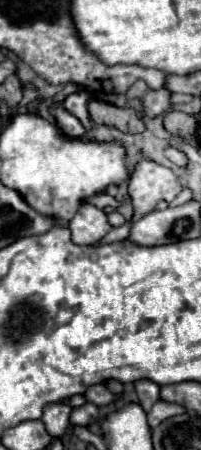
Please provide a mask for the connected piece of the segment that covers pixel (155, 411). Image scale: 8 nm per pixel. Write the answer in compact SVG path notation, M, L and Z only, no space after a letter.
M159 399L159 401L153 405L153 409L147 413L147 419L149 419L149 425L151 425L151 427L157 427L163 419L169 419L169 415L181 415L181 413L185 413L185 409L183 409L181 405Z

